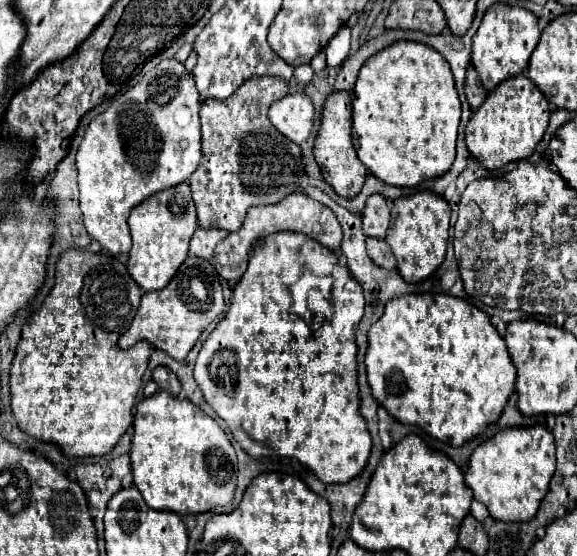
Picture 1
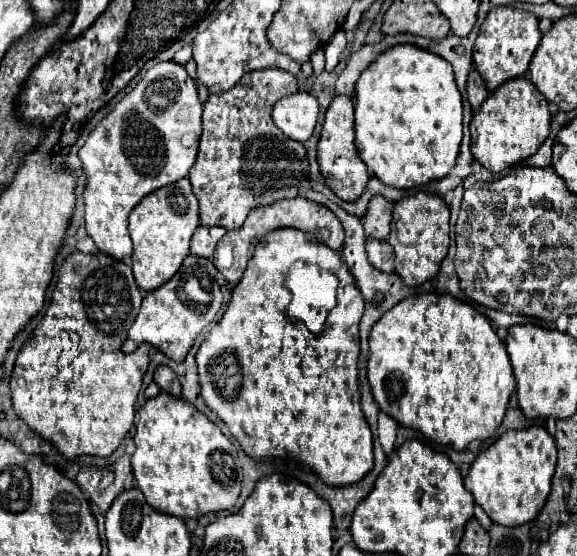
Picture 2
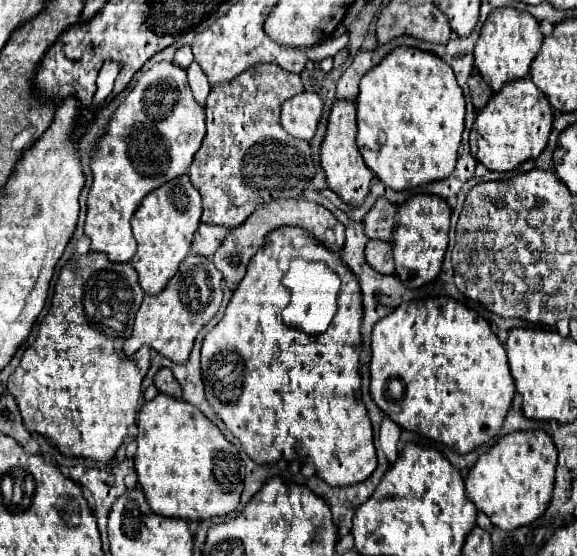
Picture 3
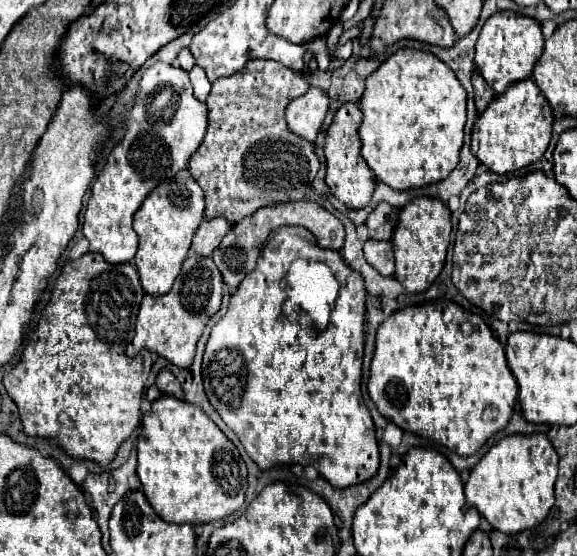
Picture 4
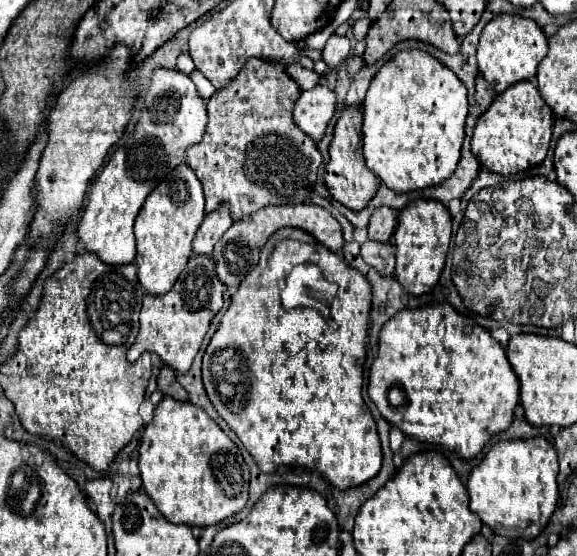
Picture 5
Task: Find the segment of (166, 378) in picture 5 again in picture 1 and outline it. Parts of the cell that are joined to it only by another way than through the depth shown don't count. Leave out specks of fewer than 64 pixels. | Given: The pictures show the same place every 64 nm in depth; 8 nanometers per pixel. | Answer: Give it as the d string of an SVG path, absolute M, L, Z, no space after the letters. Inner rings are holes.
M156 366L152 370L152 380L158 384L160 390L166 390L170 392L172 396L178 396L180 394L180 380L176 378L176 374L166 368L166 366Z

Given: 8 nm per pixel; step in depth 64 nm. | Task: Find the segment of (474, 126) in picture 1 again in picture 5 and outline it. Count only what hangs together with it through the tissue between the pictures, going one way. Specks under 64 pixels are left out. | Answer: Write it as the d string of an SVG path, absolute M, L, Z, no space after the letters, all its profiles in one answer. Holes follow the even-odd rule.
M530 80L518 82L504 94L498 94L490 108L478 118L472 136L472 152L490 172L502 176L522 172L544 162L552 138L552 124L554 114L540 96L536 84Z

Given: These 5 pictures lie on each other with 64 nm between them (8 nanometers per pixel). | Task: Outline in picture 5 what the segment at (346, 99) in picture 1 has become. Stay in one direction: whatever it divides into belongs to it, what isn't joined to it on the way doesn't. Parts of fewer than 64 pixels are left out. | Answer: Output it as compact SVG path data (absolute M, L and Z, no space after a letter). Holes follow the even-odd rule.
M346 106L334 126L334 136L330 142L330 162L326 166L324 182L332 198L350 210L366 208L376 194L376 188L380 186L380 180L368 170L362 156L362 110L356 106Z

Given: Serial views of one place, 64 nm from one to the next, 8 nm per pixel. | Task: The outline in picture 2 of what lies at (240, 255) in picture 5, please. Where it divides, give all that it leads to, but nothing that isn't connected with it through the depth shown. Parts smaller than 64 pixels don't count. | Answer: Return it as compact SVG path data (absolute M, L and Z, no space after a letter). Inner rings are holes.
M296 196L296 198L278 200L278 202L270 204L270 206L254 208L254 210L248 214L246 222L242 224L242 228L226 232L226 236L220 240L220 244L218 244L216 252L214 252L214 266L216 266L216 268L220 270L220 274L228 280L230 286L236 286L238 280L242 278L242 274L244 274L244 270L246 270L246 264L248 264L248 260L252 258L254 248L256 248L256 244L260 242L260 238L266 236L266 234L272 232L272 230L286 228L286 226L298 228L298 230L304 230L304 232L312 234L318 242L326 244L326 246L332 248L332 250L340 250L340 248L342 248L342 242L344 242L344 228L342 228L342 224L340 224L340 220L336 220L336 216L334 216L328 208L324 208L324 206L316 204L316 202L310 202L310 200L302 198L302 196Z

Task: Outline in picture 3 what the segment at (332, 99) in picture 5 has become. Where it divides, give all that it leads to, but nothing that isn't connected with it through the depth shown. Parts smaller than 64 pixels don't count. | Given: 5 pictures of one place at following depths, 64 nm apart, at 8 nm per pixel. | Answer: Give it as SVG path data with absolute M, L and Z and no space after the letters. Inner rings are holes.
M302 92L280 108L280 124L286 132L290 132L294 138L300 140L312 140L318 120L322 116L322 100L316 92Z

